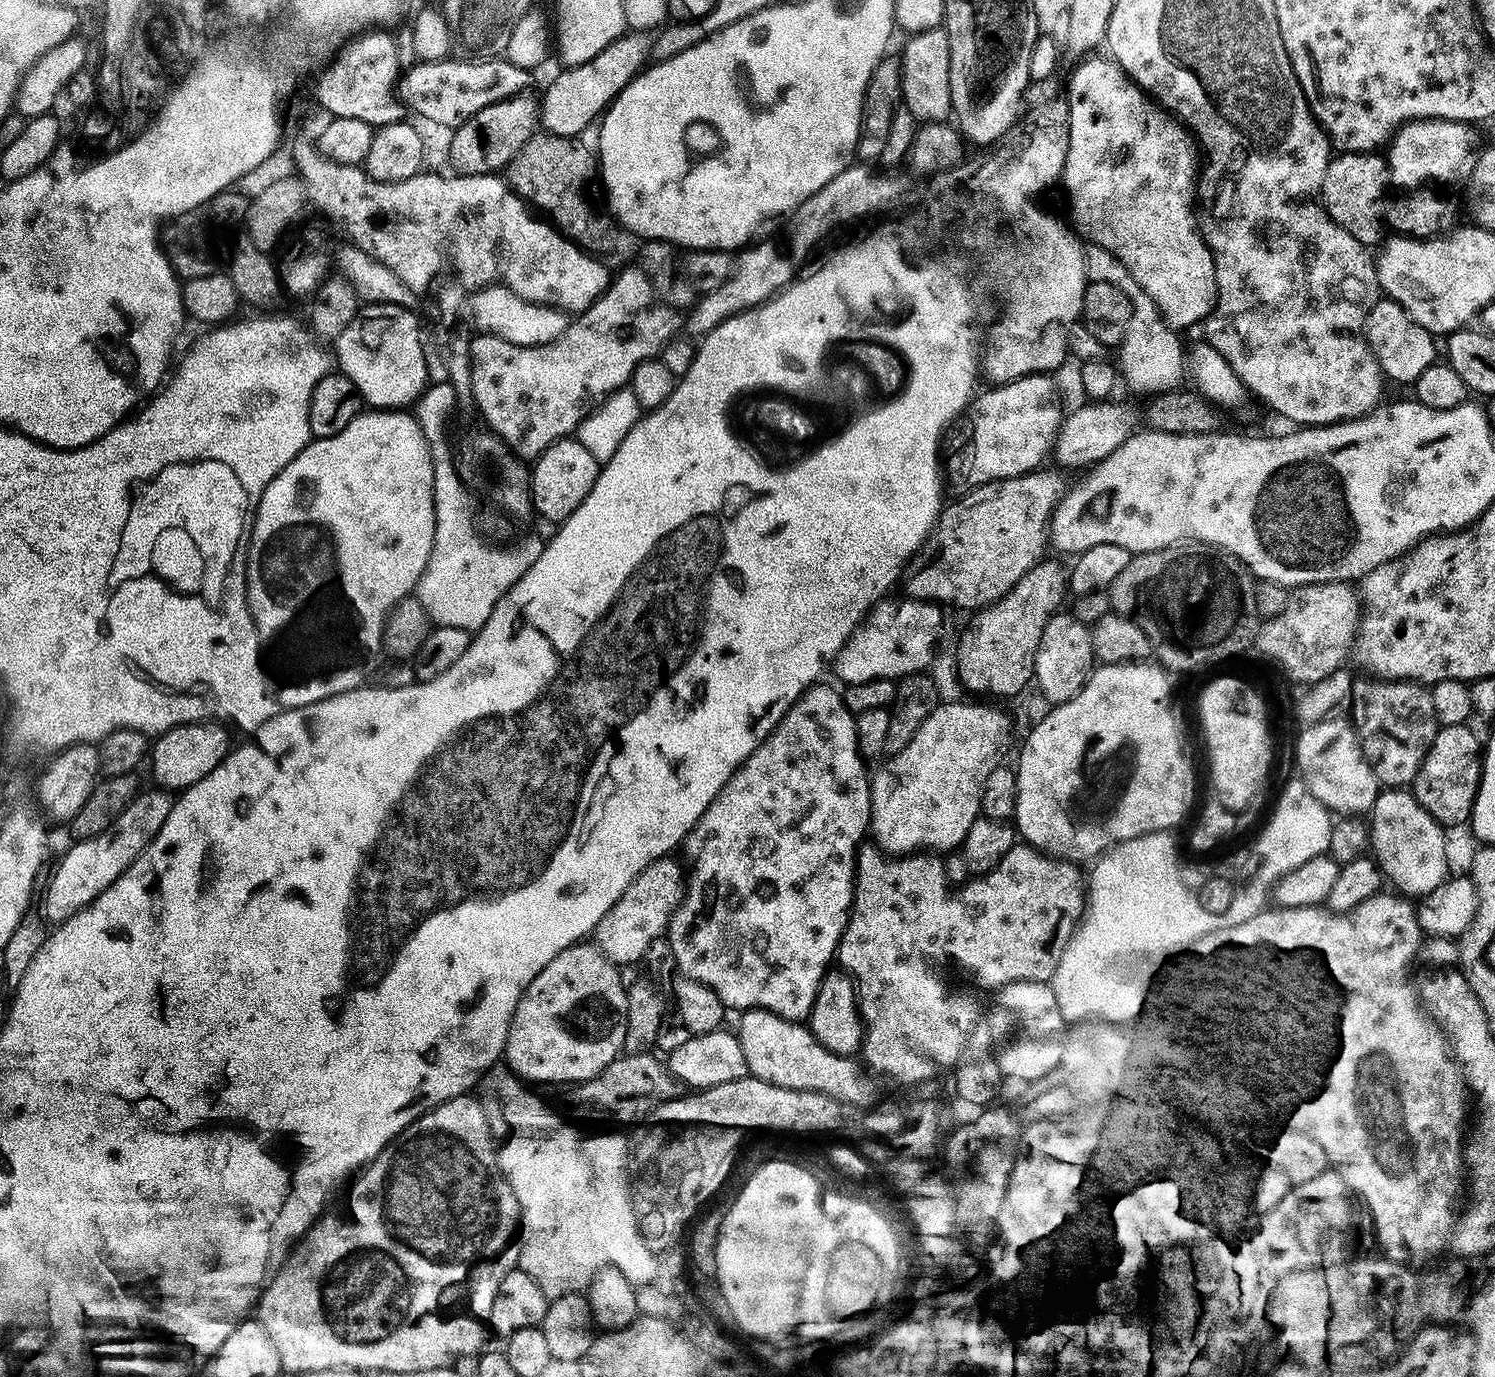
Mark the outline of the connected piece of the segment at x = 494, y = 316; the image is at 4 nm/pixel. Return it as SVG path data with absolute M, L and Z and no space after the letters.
M505 284L485 285L477 289L471 297L471 302L475 323L485 333L506 338L506 342L511 344L521 346L548 344L563 335L570 323L569 317L563 311L549 305L538 305L523 300L517 292Z

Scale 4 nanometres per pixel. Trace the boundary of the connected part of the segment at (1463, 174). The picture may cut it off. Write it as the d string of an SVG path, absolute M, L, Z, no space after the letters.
M1444 119L1404 124L1396 130L1386 150L1393 183L1401 189L1412 190L1436 186L1432 184L1458 184L1468 179L1476 168L1478 138L1473 130L1471 125Z

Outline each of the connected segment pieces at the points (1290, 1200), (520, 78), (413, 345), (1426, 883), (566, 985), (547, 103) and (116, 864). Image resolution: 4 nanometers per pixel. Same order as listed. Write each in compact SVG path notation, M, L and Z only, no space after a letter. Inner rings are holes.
M1335 1170L1318 1174L1314 1182L1293 1185L1280 1205L1259 1215L1256 1233L1250 1236L1252 1253L1265 1275L1282 1277L1300 1269L1343 1263L1349 1255L1351 1202L1346 1182L1342 1182Z
M447 58L416 62L398 81L398 99L432 124L455 130L484 107L523 93L533 73L514 66L507 58Z
M396 304L365 305L336 341L339 369L354 382L369 407L378 410L409 407L427 387L430 366L424 354L420 324L413 314L411 309Z
M1383 789L1368 814L1368 829L1373 859L1379 865L1381 875L1387 881L1389 879L1401 895L1424 898L1447 879L1445 829L1417 802L1411 791Z
M592 942L572 944L566 950L562 950L562 954L558 954L553 960L546 962L546 966L542 966L542 970L534 978L534 982L530 982L530 986L526 986L526 990L522 994L522 998L512 1015L510 1030L506 1034L506 1046L504 1047L503 1054L503 1059L506 1061L508 1067L521 1080L531 1082L533 1085L568 1084L567 1086L575 1086L582 1080L589 1080L597 1076L609 1062L621 1055L623 1039L626 1035L627 994L625 981L620 981L620 972L621 969L613 964L612 961L608 960L606 954L602 954L595 943Z
M635 30L625 31L624 35L619 36L602 54L598 54L590 62L579 64L573 68L565 67L564 72L560 72L548 84L548 89L544 92L543 98L539 101L539 123L542 125L545 133L554 136L574 136L579 137L580 132L584 132L588 127L595 125L601 119L602 113L608 105L615 100L626 85L628 85L635 76L639 76L649 63L652 55L653 37L648 32L638 32Z
M141 791L135 800L128 803L126 810L122 810L120 817L112 823L110 831L73 843L73 848L57 862L56 869L48 880L48 893L44 896L44 904L42 903L44 919L48 922L69 920L75 912L98 898L98 894L110 887L140 857L142 850L150 846L150 842L162 830L162 822L170 818L174 799L171 791L155 791Z

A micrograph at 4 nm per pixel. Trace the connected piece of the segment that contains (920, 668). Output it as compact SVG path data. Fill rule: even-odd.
M885 598L865 616L863 622L836 655L834 669L844 686L874 680L899 681L915 672L923 672L936 656L936 647L944 636L944 616L941 605L926 600Z

